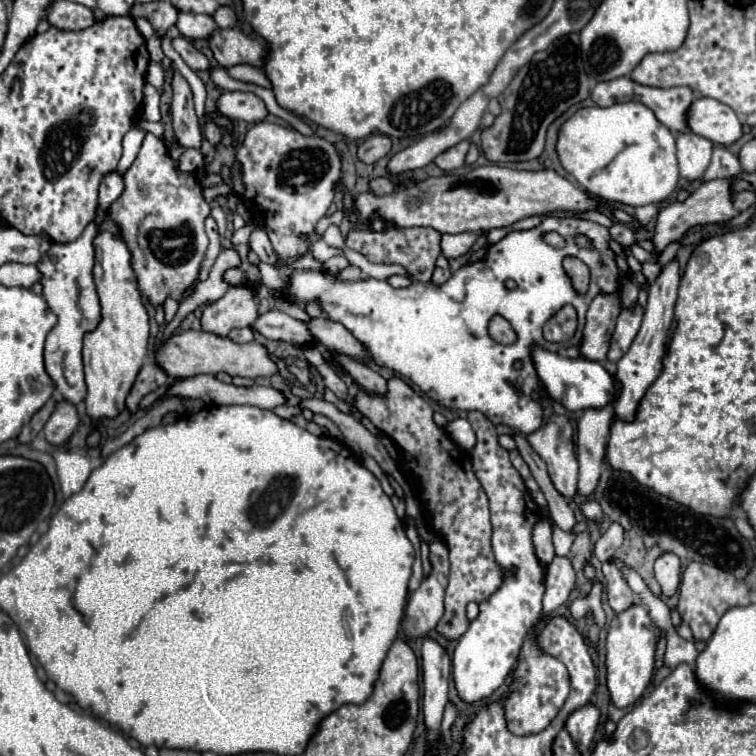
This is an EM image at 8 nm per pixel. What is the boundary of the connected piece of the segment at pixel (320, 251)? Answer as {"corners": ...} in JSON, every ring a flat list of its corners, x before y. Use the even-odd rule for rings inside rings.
{"corners":[[315,239,311,245,309,245,309,253,311,253,311,257,315,257,317,261,327,261,327,259,331,259,333,255,337,255,337,253,341,253,339,249,331,249,323,239]]}

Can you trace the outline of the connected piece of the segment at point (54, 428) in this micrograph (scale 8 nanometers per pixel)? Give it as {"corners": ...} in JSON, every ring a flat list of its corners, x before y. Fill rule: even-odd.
{"corners":[[59,401,53,415,45,423,43,433,45,433,45,439,49,443,61,445,73,435,77,425,79,425,79,415,77,415,75,405,69,401]]}

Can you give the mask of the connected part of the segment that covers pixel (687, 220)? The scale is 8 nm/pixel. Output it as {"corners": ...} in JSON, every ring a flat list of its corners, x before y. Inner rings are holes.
{"corners":[[733,177,731,179,715,179,715,181,709,181,709,183,703,183,699,189,695,189,685,201,675,201,671,205,667,205,659,217,657,217,657,227,655,227,655,237,653,237,653,243,655,243,655,251,663,251,671,241,675,239,681,239,683,233,695,225,707,225,707,223,725,223,729,221,731,217,737,215,731,199,729,199,729,193,731,193,731,187,733,187]]}

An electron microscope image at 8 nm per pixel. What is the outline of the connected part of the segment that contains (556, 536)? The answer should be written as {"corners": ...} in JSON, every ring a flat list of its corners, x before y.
{"corners":[[557,525,553,527,553,545,555,545,555,553,557,555,565,555,565,547,569,547,573,543,573,533,565,533,561,531]]}

